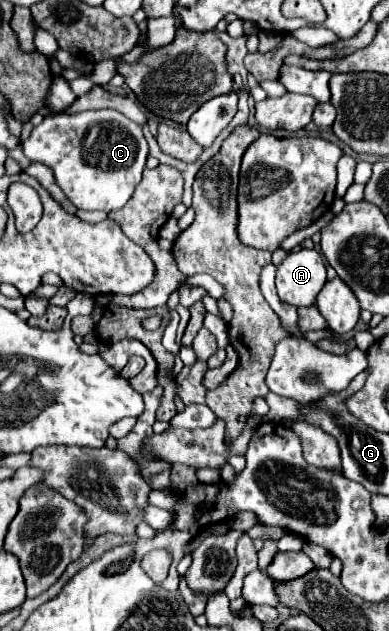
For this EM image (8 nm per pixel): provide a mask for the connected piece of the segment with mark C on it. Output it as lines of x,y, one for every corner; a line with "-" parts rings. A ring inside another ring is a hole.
115,109
83,111
75,115
59,113
47,115
37,127
33,127
31,135
23,141
23,153
31,163
43,163
49,169
53,169
55,183
63,189
67,199
77,209
111,213
121,209
131,199
135,187
139,185
147,159
147,141
141,127

